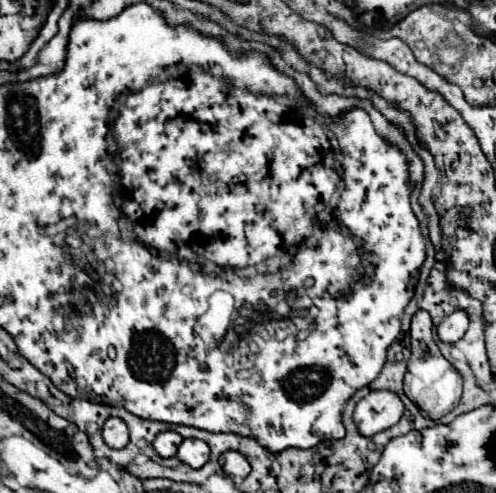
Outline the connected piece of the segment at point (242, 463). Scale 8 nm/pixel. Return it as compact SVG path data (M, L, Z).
M226 451L224 455L220 455L220 465L224 469L224 473L232 475L232 477L246 477L250 473L250 463L244 455L240 455L240 451Z

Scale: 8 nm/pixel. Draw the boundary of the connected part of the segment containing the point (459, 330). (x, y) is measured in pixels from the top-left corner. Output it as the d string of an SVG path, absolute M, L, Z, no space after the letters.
M456 309L438 325L438 337L446 343L456 343L468 329L468 313L464 309Z

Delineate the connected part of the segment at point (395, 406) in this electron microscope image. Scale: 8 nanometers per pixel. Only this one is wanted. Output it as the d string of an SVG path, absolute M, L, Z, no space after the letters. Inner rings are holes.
M370 391L354 409L354 423L364 437L390 429L404 415L404 403L392 391Z

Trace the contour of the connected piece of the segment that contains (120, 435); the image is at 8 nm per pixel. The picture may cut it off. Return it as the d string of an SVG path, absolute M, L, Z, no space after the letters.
M108 417L102 427L102 437L108 447L122 449L128 445L128 427L120 417Z

